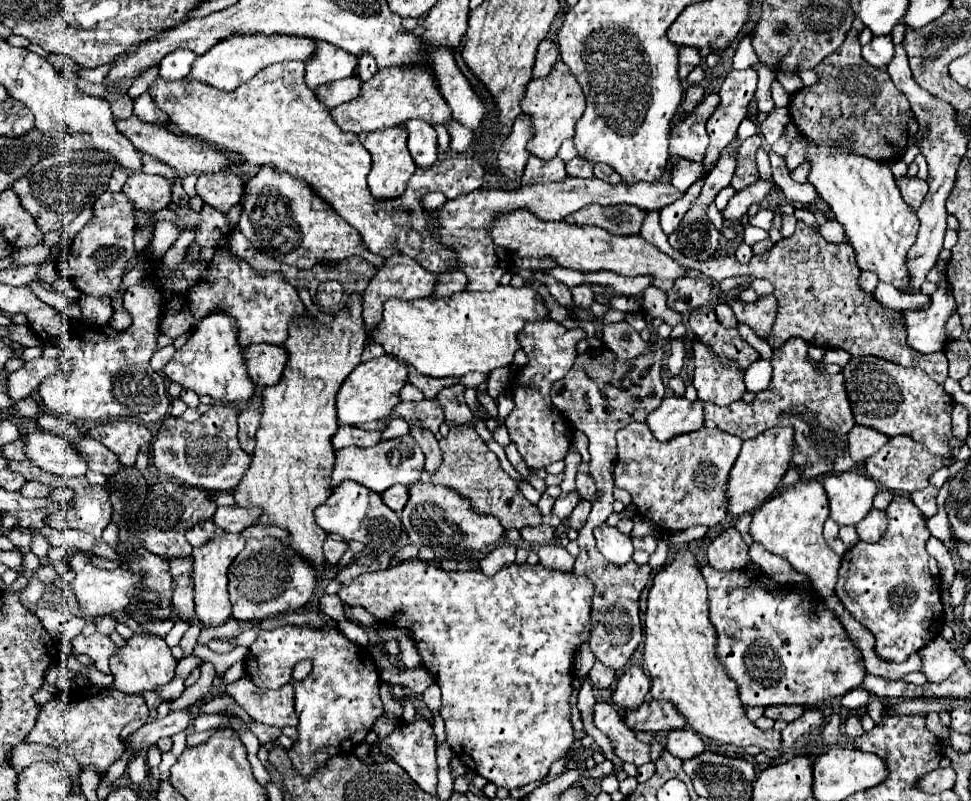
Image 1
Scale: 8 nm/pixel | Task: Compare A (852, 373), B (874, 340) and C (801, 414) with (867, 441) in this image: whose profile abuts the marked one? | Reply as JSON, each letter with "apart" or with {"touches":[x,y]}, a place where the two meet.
{"A":{"touches":[873,428]},"B":"apart","C":{"touches":[848,445]}}

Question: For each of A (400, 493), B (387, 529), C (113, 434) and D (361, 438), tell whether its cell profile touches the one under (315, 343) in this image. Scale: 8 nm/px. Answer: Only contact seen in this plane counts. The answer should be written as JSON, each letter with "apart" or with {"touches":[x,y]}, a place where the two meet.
{"A":"apart","B":{"touches":[314,515]},"C":"apart","D":{"touches":[333,435]}}

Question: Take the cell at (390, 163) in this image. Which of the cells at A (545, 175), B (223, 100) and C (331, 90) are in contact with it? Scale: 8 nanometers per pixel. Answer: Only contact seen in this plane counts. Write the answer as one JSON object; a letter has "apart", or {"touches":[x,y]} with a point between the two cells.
{"A":"apart","B":{"touches":[369,172]},"C":"apart"}

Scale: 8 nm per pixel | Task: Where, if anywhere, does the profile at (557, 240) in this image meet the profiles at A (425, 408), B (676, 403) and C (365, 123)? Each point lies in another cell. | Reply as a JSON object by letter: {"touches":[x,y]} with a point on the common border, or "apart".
{"A":"apart","B":"apart","C":"apart"}

